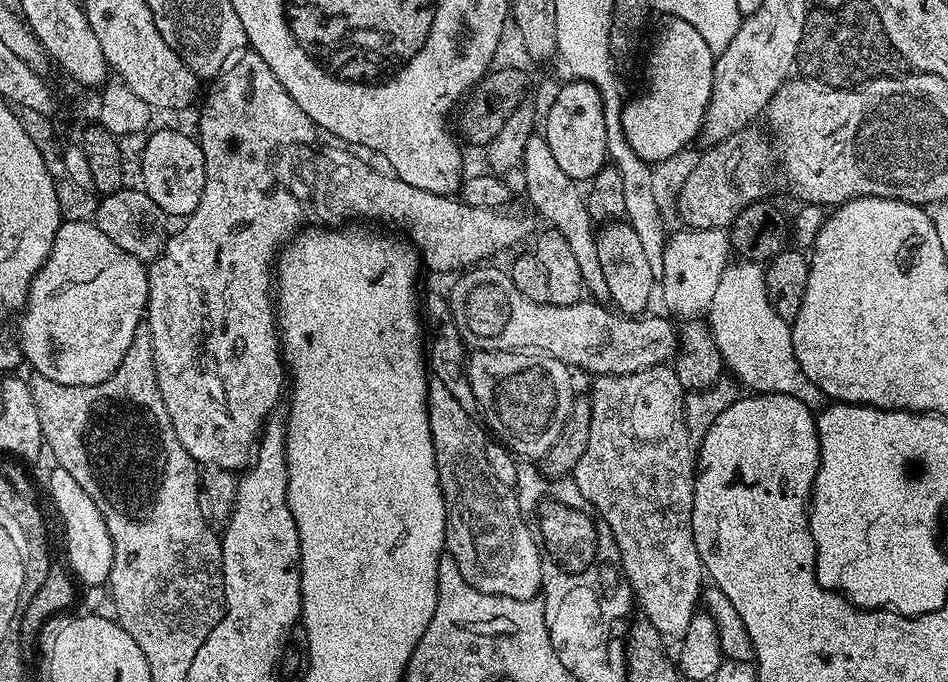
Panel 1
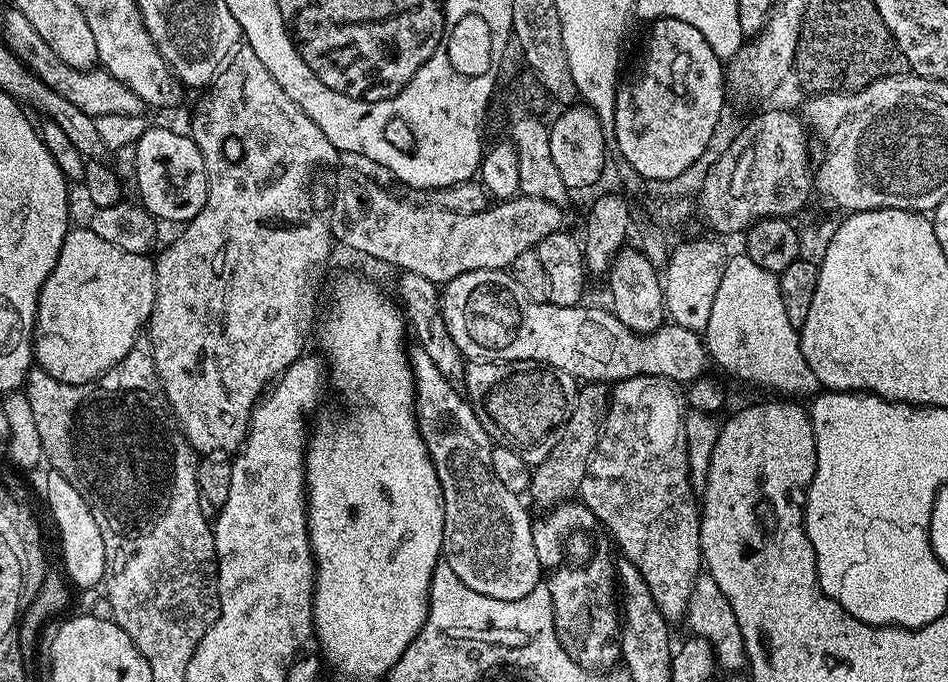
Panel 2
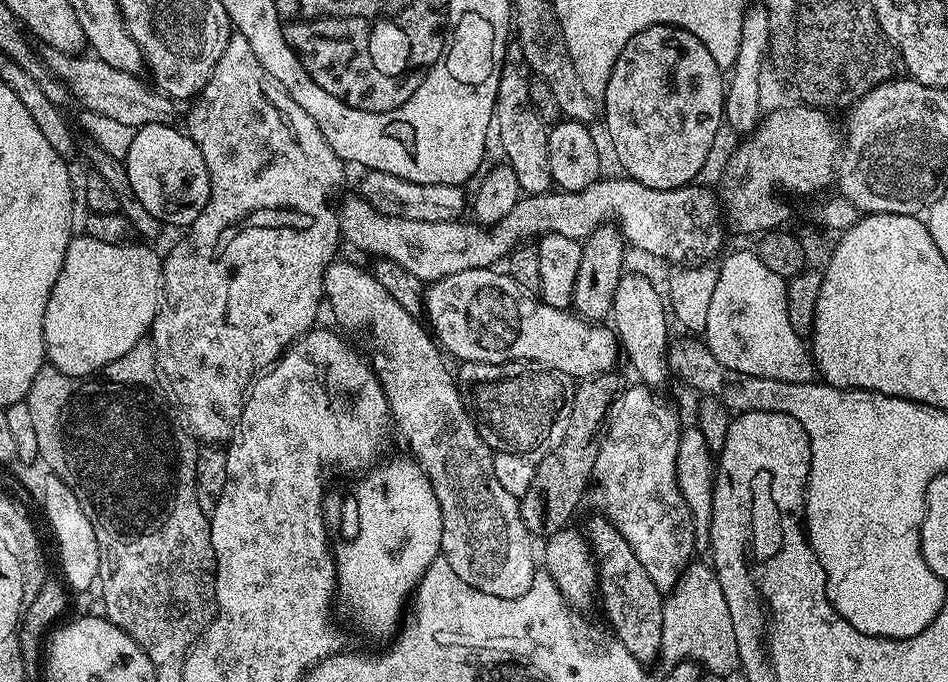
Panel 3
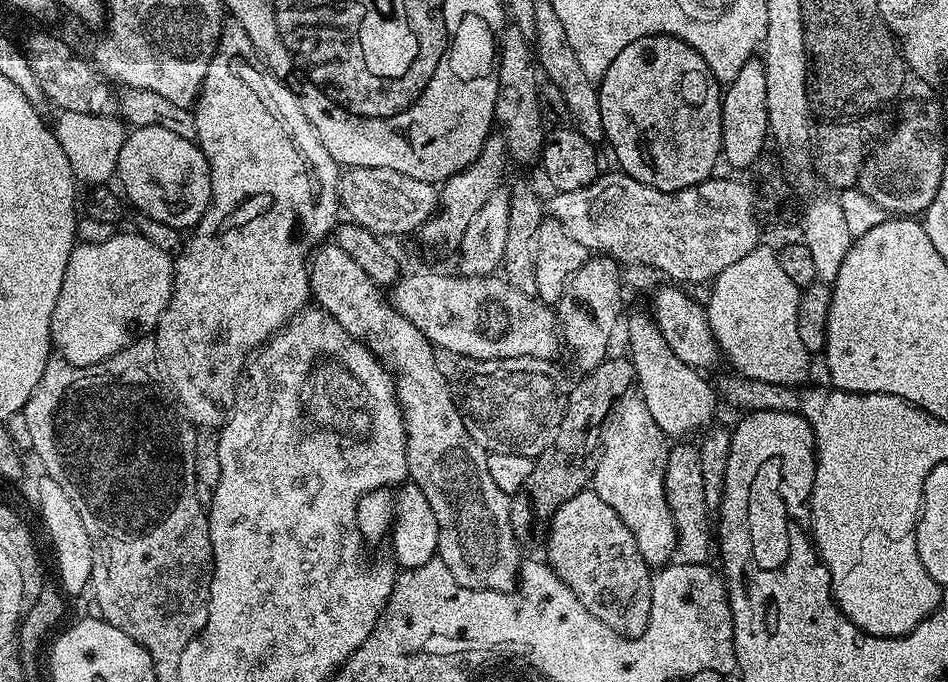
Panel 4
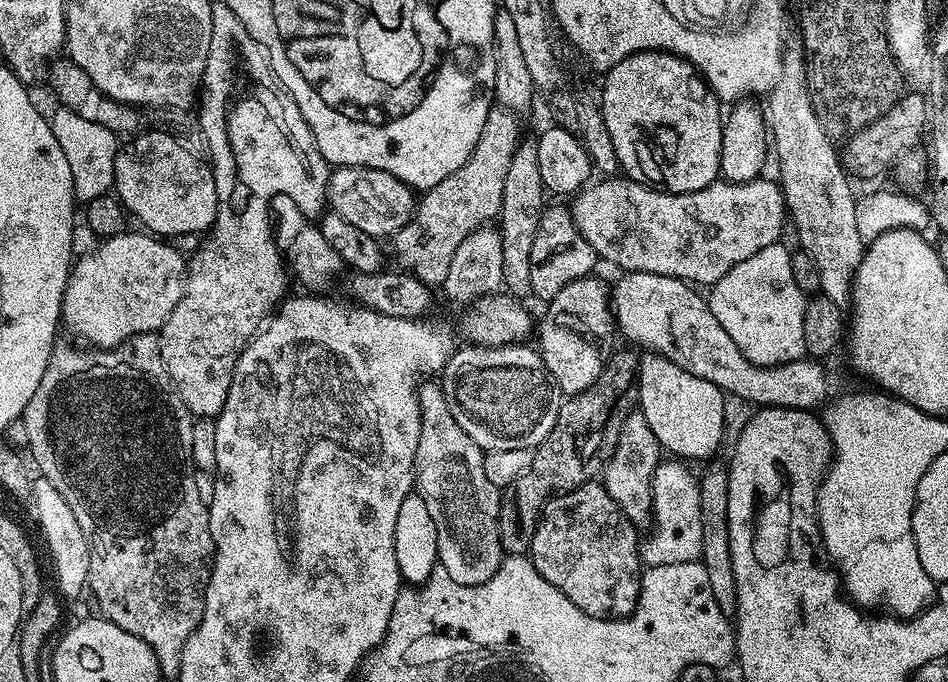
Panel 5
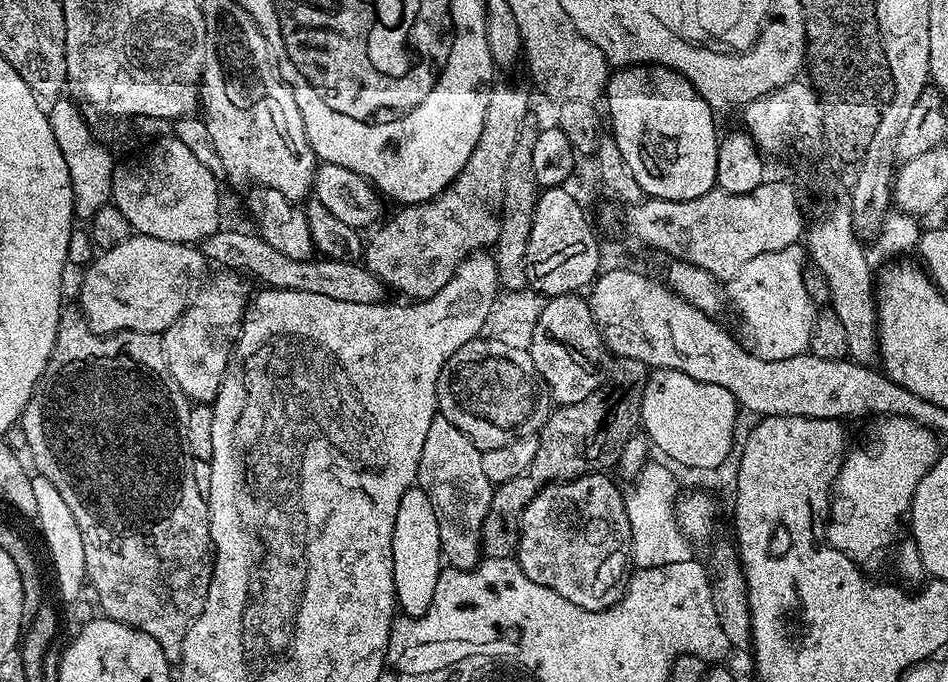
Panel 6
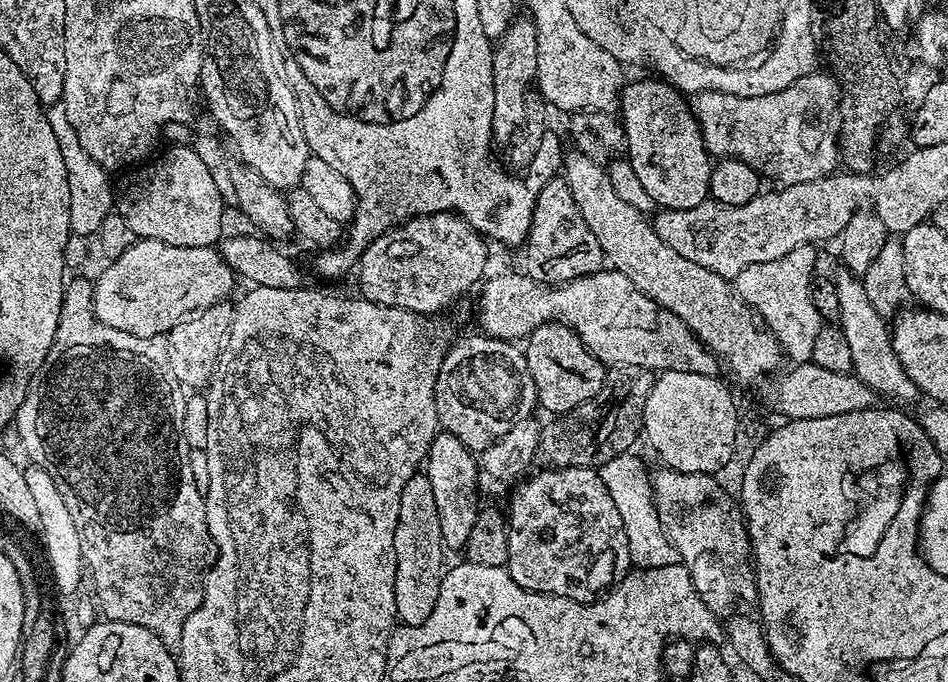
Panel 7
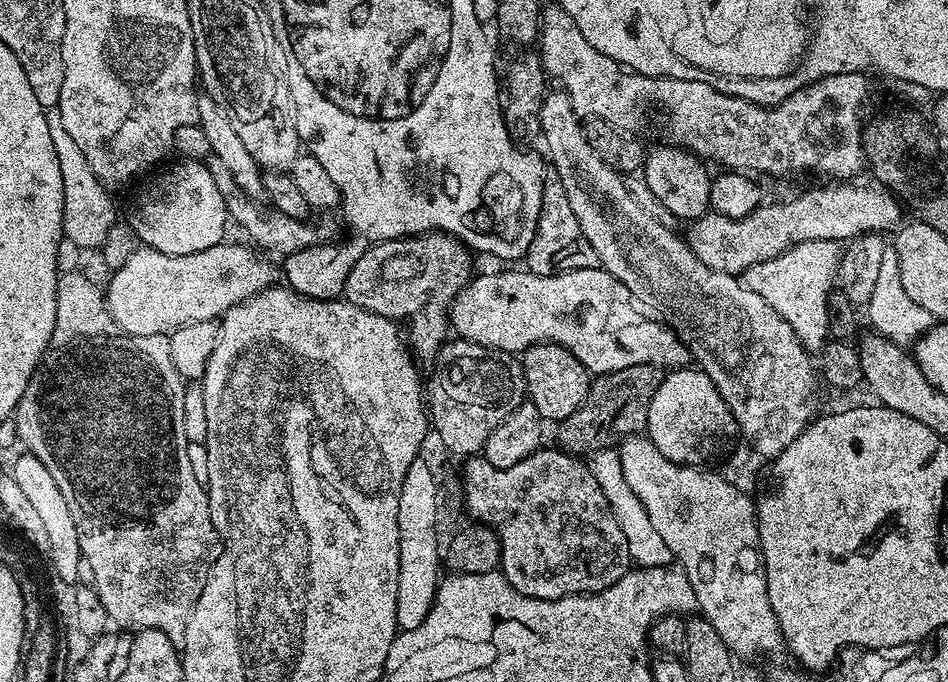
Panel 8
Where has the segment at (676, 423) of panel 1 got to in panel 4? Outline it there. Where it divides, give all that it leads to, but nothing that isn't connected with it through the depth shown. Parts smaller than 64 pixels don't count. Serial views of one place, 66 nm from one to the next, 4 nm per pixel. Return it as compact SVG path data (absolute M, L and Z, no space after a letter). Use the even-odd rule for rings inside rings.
M629 394L616 401L610 410L607 420L604 421L604 439L600 445L598 466L592 475L591 491L611 506L614 514L626 522L630 534L634 534L634 542L642 554L642 558L649 566L664 566L673 559L676 551L676 523L670 514L670 506L666 502L666 462L668 461L669 437L654 422L650 410L646 410L646 402L638 394Z

